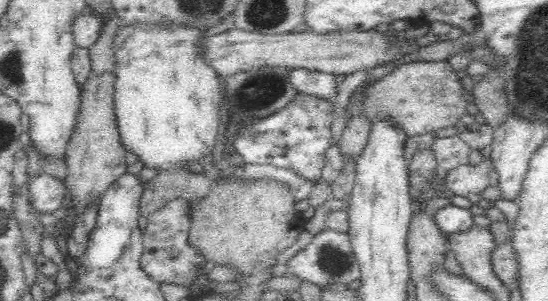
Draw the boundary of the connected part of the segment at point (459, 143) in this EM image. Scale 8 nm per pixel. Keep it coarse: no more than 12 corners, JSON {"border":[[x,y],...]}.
{"border":[[459,136],[432,141],[437,165],[448,171],[468,164],[472,150]]}

